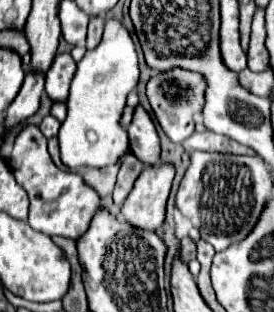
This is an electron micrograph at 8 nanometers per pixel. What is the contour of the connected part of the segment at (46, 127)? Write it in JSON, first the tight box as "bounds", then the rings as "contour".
{"bounds":[39,116,59,138],"contour":[[[47,116],[47,118],[41,122],[39,128],[41,128],[41,132],[43,132],[45,138],[51,138],[51,136],[57,136],[57,132],[59,132],[59,122],[53,120],[53,116]]]}

